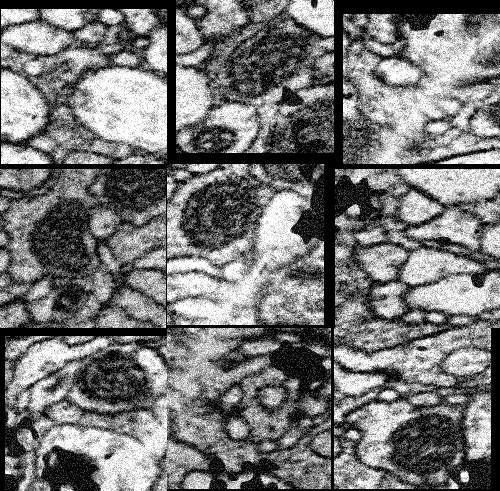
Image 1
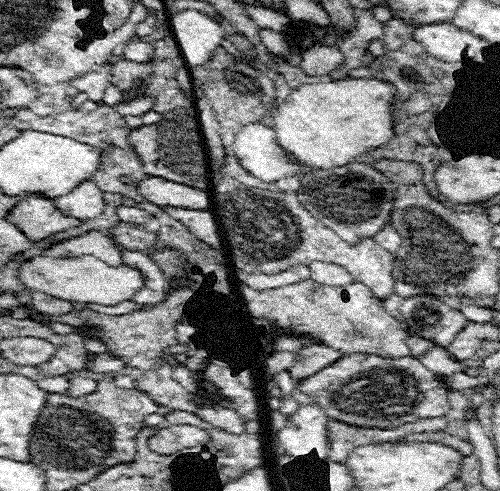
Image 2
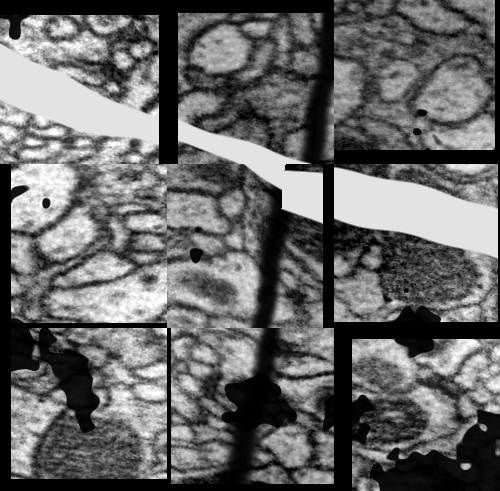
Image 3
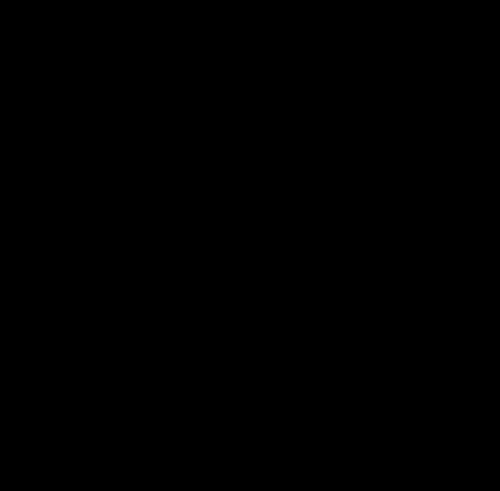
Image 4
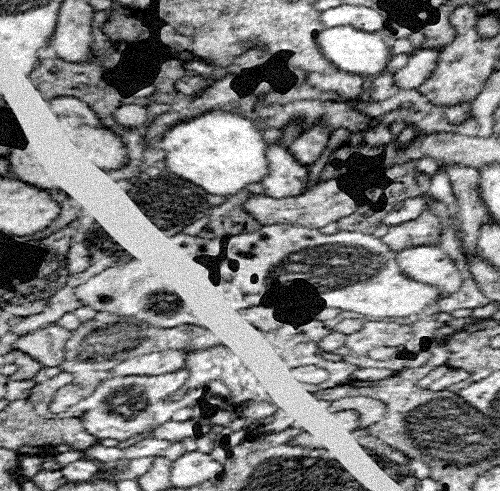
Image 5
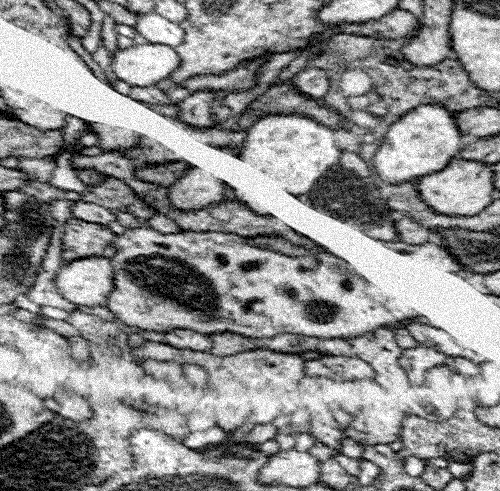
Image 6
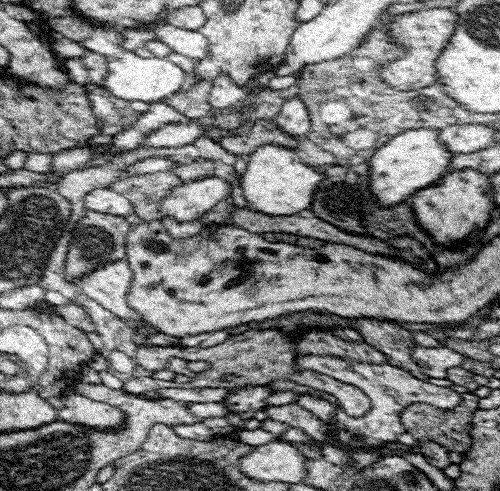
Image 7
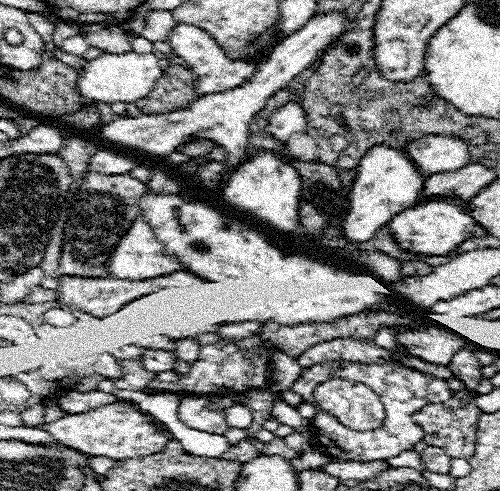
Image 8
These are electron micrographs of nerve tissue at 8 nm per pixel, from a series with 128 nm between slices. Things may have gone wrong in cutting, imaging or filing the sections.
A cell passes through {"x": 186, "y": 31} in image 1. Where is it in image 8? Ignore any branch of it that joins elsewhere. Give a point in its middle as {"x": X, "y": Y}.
{"x": 284, "y": 122}

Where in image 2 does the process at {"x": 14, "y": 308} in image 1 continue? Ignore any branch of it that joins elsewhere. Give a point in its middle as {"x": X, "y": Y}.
{"x": 474, "y": 335}

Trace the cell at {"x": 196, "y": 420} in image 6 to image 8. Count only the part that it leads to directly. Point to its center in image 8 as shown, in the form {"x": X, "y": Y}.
{"x": 240, "y": 416}

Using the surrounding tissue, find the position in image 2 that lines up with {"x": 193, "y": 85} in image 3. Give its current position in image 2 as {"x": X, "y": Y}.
{"x": 171, "y": 76}

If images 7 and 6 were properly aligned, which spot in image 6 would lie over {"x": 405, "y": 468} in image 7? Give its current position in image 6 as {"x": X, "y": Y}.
{"x": 406, "y": 479}

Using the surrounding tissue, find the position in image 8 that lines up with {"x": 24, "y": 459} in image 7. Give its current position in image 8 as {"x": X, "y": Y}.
{"x": 9, "y": 467}

